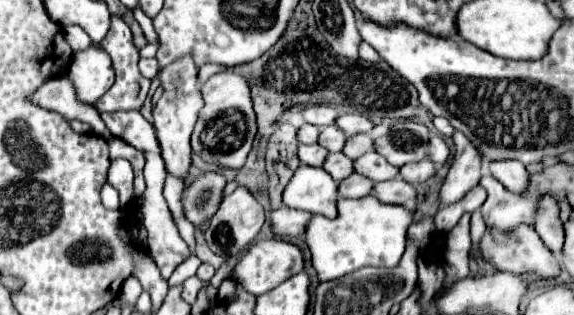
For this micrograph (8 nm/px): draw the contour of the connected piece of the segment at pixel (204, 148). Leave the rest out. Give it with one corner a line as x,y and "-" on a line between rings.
218,72
202,84
202,96
206,104
200,110
196,128
192,132
192,150
206,162
242,168
258,130
248,80
234,72

